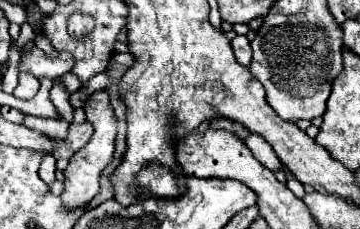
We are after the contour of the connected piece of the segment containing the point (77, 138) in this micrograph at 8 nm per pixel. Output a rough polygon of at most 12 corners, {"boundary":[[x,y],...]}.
{"boundary":[[90,123],[70,125],[64,139],[70,149],[78,151],[90,141]]}

